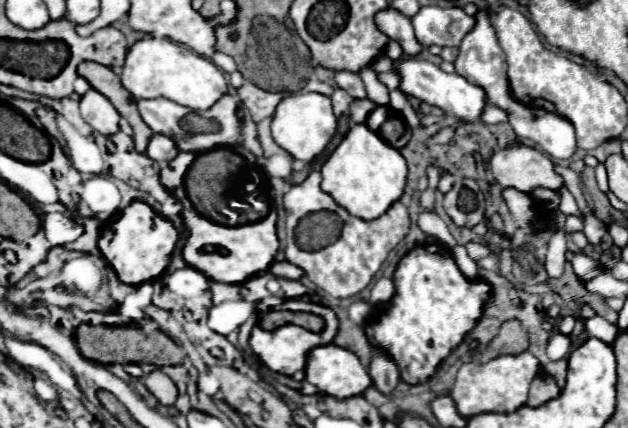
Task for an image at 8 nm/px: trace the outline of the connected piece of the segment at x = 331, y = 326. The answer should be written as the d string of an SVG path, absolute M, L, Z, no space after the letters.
M287 300L287 302L297 302L297 310L299 312L313 312L317 316L321 316L325 320L325 326L321 332L309 332L305 328L299 328L299 326L281 326L281 328L275 328L275 330L263 330L263 328L253 328L251 332L251 338L249 338L249 344L253 348L253 352L259 356L259 360L271 368L273 372L281 372L281 374L287 374L287 376L293 376L295 372L303 370L303 364L305 364L305 356L309 354L309 350L313 350L313 346L323 346L325 342L333 342L335 334L337 334L337 328L339 328L339 320L335 316L335 312L331 308L325 308L325 306L319 306L319 304L313 304L313 302L301 302L301 300Z

